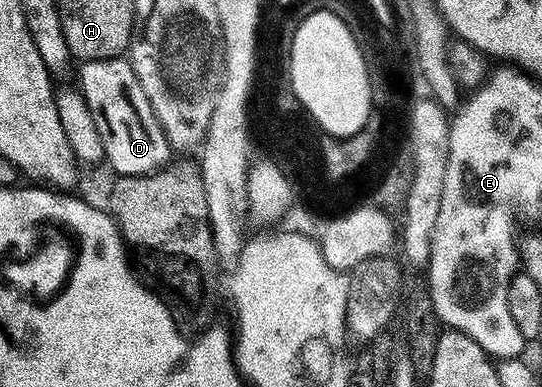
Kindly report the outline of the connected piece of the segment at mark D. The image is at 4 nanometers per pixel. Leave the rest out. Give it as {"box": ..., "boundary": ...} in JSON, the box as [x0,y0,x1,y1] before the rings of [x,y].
{"box":[77,56,173,175],"boundary":[[[117,56],[111,59],[84,60],[80,67],[77,85],[95,118],[96,128],[103,140],[104,160],[114,170],[111,171],[117,175],[149,175],[167,167],[173,155],[172,147],[128,58]]]}

